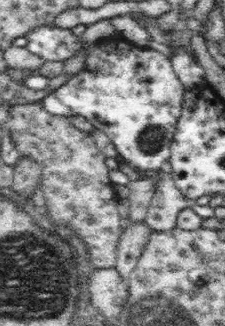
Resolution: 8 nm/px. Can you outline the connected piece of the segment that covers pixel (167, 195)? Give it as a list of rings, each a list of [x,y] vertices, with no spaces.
[[[160,173],[160,184],[156,194],[147,206],[145,221],[152,227],[153,232],[164,234],[177,228],[180,212],[194,205],[191,198],[184,195],[175,185],[170,174]]]

